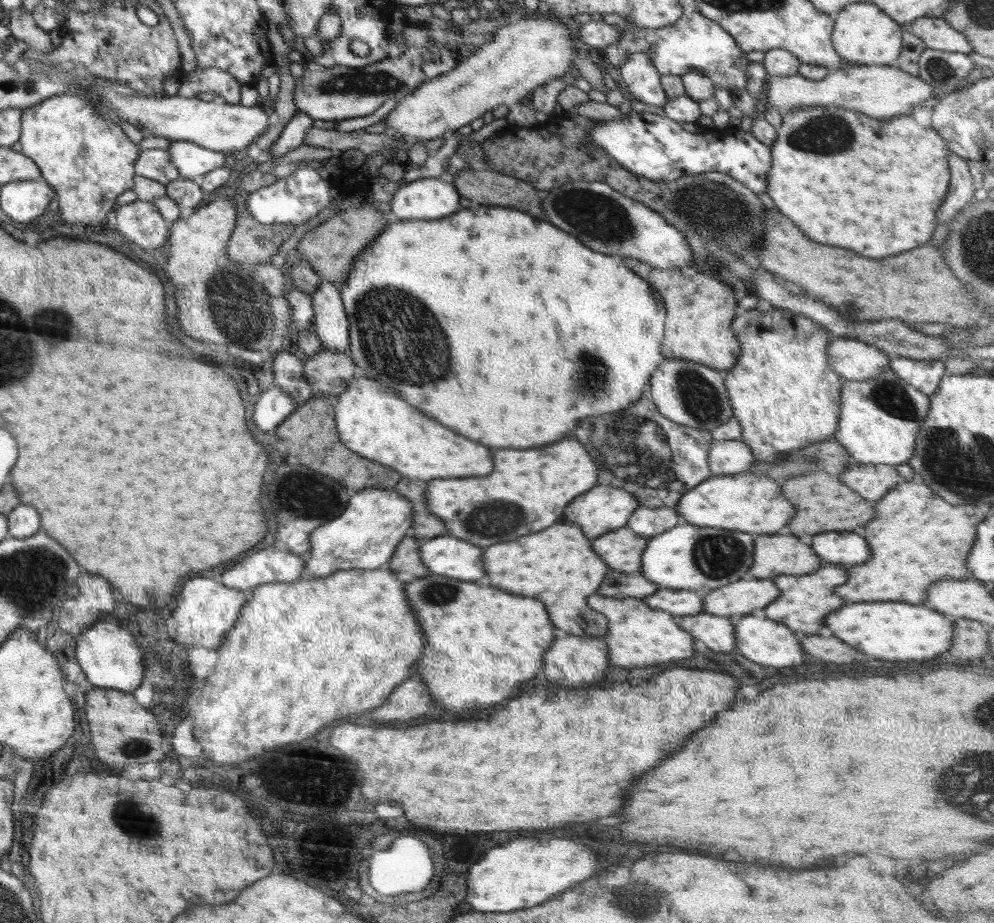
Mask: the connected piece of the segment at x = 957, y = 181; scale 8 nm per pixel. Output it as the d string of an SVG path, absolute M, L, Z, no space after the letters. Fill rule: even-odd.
M949 152L948 164L951 178L948 186L946 200L942 204L942 210L938 210L938 220L950 223L952 219L961 212L967 204L974 200L974 192L978 185L970 175L970 163L955 153Z

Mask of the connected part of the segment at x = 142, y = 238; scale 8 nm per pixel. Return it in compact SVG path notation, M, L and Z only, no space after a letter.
M136 199L120 206L116 213L116 230L125 240L146 251L157 249L168 238L170 223L164 220L154 203Z

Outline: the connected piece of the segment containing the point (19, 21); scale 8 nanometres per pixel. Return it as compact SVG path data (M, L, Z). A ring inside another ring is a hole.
M22 6L10 10L10 32L17 40L23 40L32 49L52 53L50 34L39 26L30 12L24 12Z

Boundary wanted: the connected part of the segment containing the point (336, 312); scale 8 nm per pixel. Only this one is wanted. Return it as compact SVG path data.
M322 282L311 295L314 309L311 325L321 340L322 348L349 352L350 322L340 297L340 287Z

